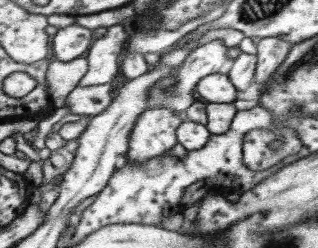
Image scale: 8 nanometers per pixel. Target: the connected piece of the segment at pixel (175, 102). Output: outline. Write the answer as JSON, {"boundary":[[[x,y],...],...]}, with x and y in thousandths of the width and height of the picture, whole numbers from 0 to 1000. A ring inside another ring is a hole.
{"boundary":[[[692,157],[664,161],[626,190],[613,190],[585,230],[582,242],[557,270],[550,298],[531,294],[506,323],[484,339],[465,371],[465,435],[525,431],[575,460],[579,444],[613,407],[613,371],[619,327],[638,306],[689,290],[689,274],[714,242],[714,190],[708,169]]]}

